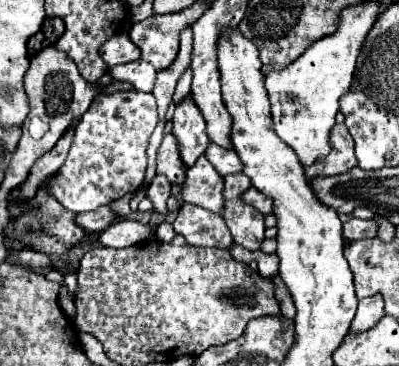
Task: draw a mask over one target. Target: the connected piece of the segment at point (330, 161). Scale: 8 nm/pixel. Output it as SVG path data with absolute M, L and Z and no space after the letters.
M336 124L334 130L330 132L330 154L324 160L318 160L306 166L304 172L308 178L334 176L354 166L358 166L356 156L354 156L354 140L344 124Z

